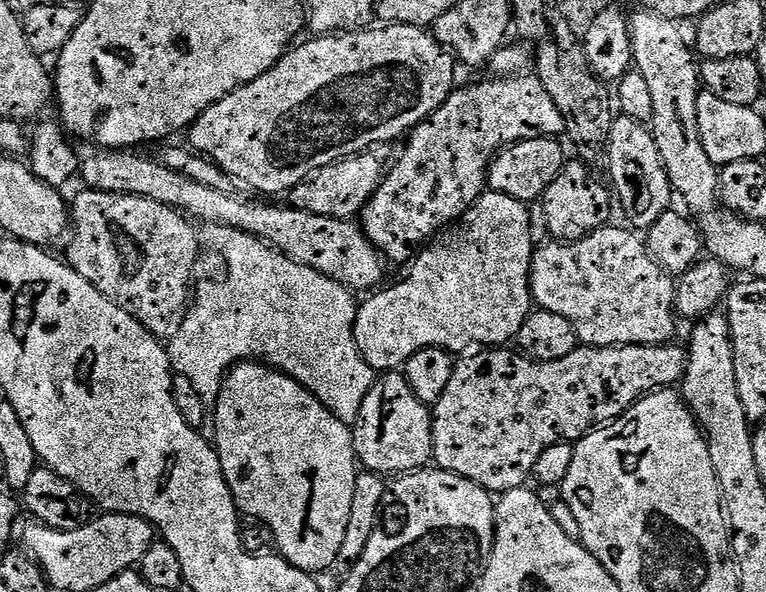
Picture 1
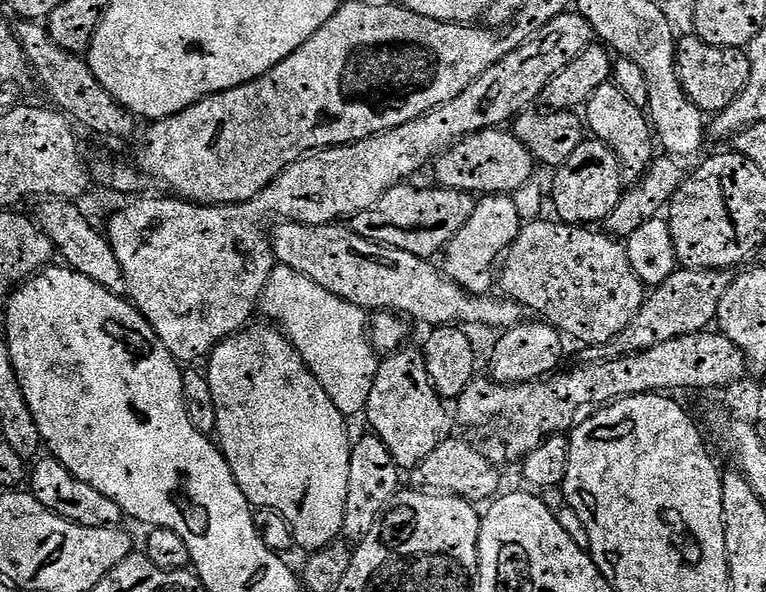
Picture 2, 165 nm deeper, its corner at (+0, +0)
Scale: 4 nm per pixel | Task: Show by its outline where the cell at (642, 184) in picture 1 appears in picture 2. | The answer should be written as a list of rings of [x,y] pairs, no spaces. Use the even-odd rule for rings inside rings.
[[[606,83],[598,86],[594,94],[586,101],[588,108],[588,120],[586,116],[586,128],[595,139],[601,140],[620,160],[621,169],[629,177],[639,178],[648,170],[649,164],[654,159],[652,153],[652,144],[654,146],[653,127],[646,115],[645,109],[639,108],[622,90],[616,88],[612,83]]]

